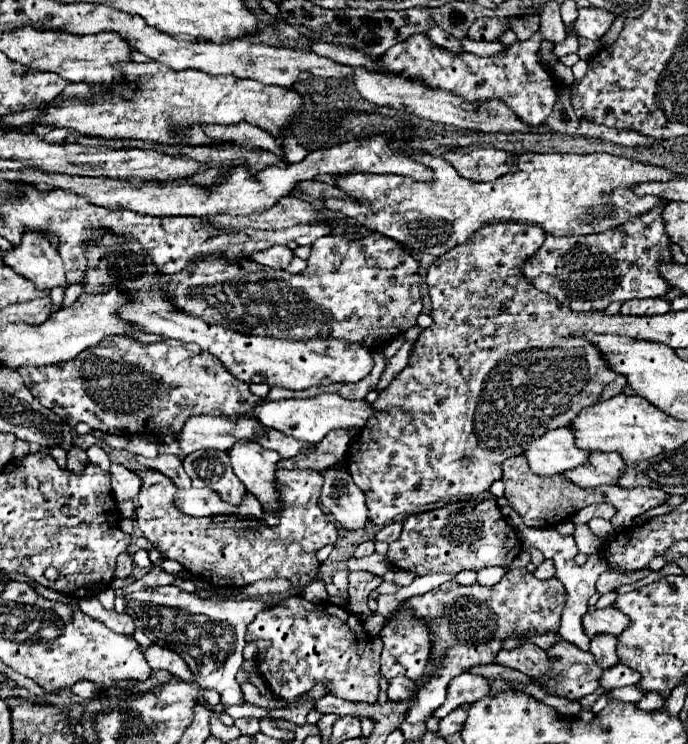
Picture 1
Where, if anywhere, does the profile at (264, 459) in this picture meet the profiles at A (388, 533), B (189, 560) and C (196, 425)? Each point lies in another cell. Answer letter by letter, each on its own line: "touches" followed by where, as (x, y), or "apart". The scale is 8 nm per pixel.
A: apart
B: touches (278, 490)
C: touches (240, 440)

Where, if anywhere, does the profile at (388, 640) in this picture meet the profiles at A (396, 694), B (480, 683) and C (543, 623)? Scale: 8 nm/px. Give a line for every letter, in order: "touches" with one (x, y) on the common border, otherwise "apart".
A: touches (404, 676)
B: apart
C: touches (432, 633)

